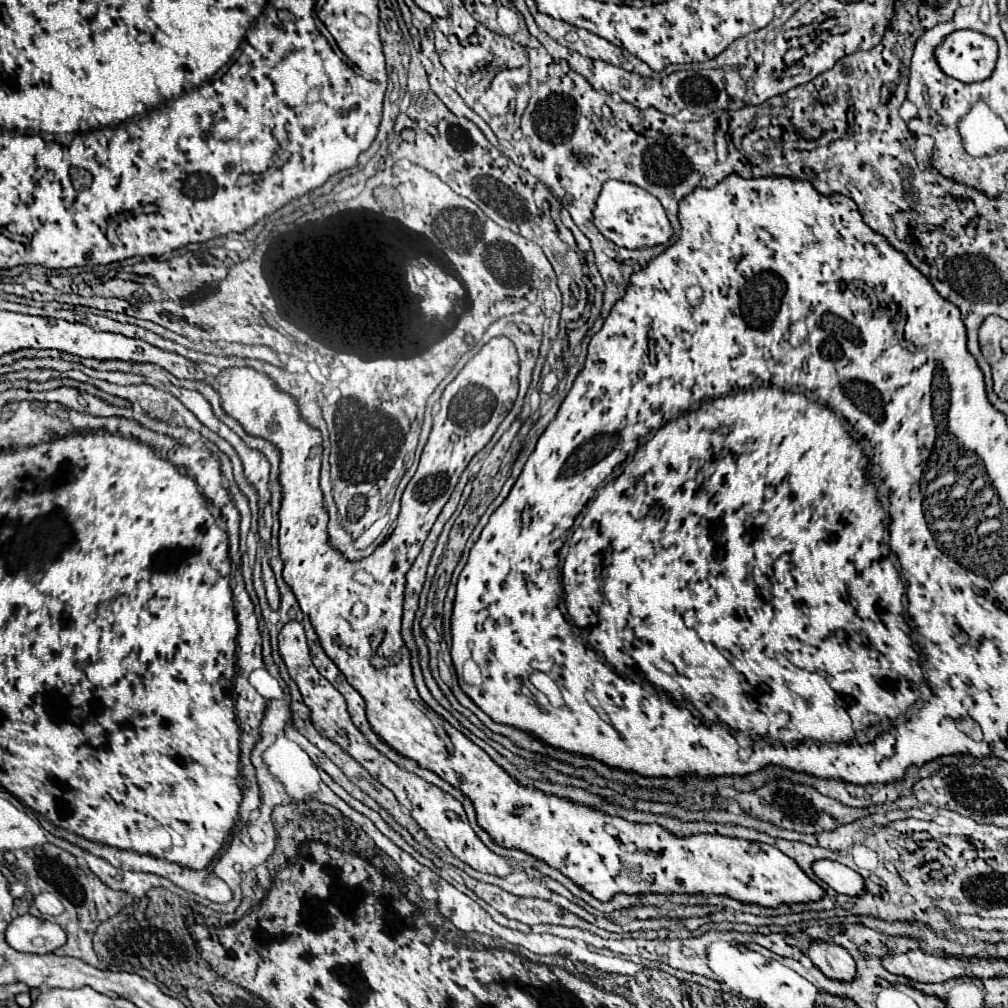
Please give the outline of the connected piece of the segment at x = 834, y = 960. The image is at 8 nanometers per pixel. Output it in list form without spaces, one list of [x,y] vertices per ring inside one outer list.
[[[828,941],[810,943],[806,955],[830,979],[852,981],[856,975],[854,959],[850,957],[850,953],[844,947],[840,947],[836,943],[828,943]]]

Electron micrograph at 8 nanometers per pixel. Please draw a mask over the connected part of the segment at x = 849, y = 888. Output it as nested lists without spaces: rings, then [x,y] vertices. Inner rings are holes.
[[[820,859],[820,861],[812,863],[812,871],[820,881],[830,885],[836,893],[856,897],[864,891],[864,879],[850,867],[836,863],[832,859]]]

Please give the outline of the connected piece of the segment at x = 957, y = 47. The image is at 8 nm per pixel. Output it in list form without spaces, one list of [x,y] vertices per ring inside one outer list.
[[[954,31],[936,49],[940,69],[962,81],[984,81],[992,75],[998,59],[998,43],[978,31]]]

